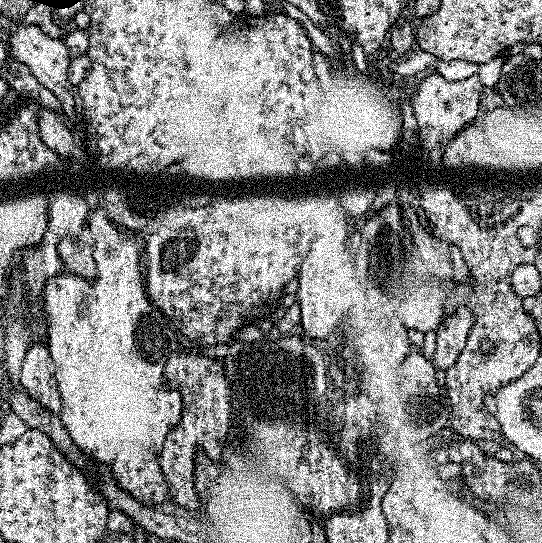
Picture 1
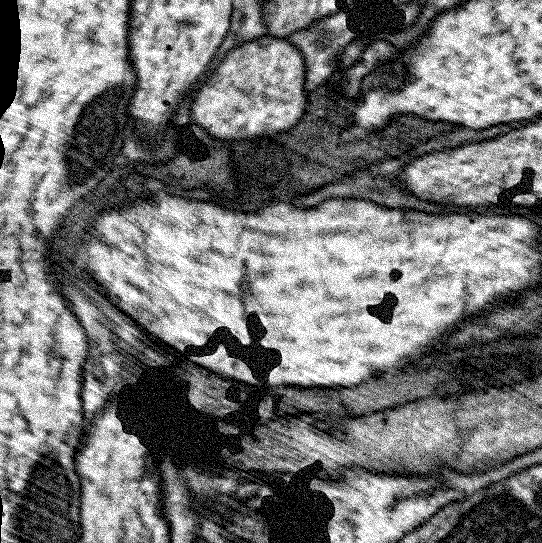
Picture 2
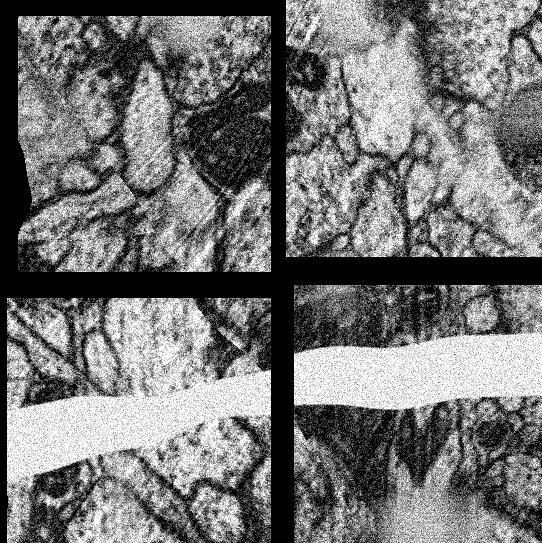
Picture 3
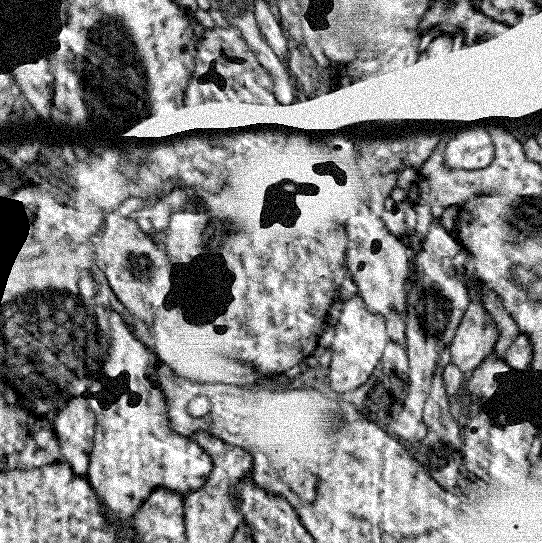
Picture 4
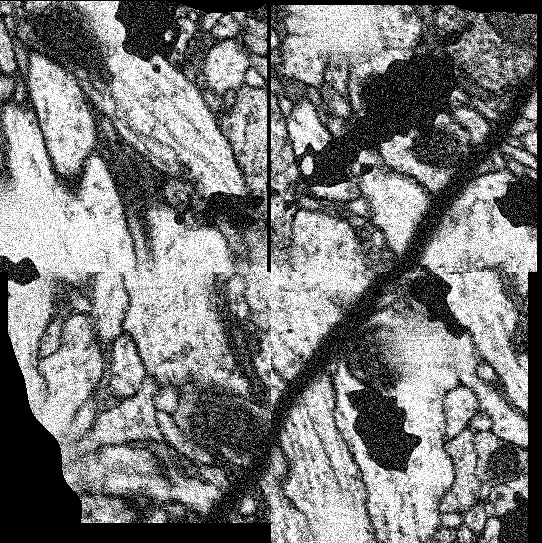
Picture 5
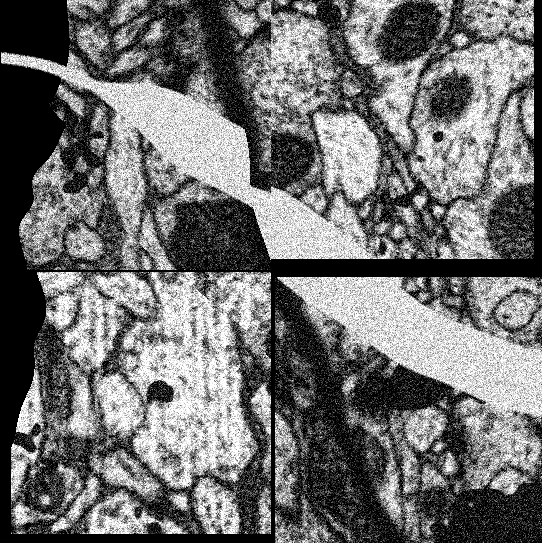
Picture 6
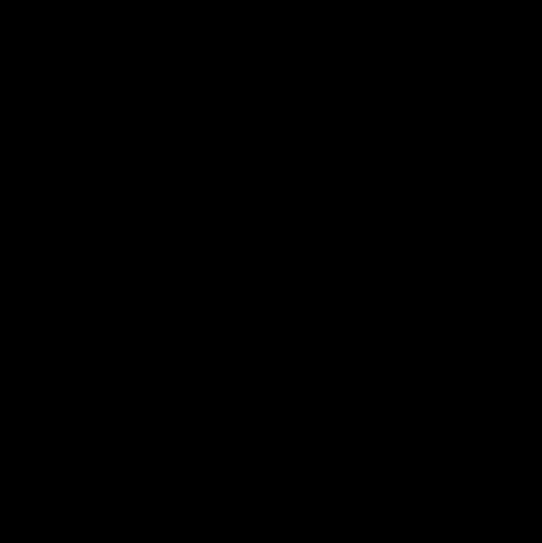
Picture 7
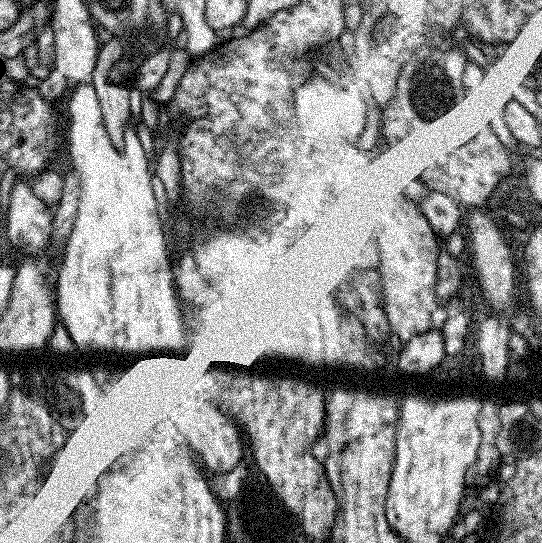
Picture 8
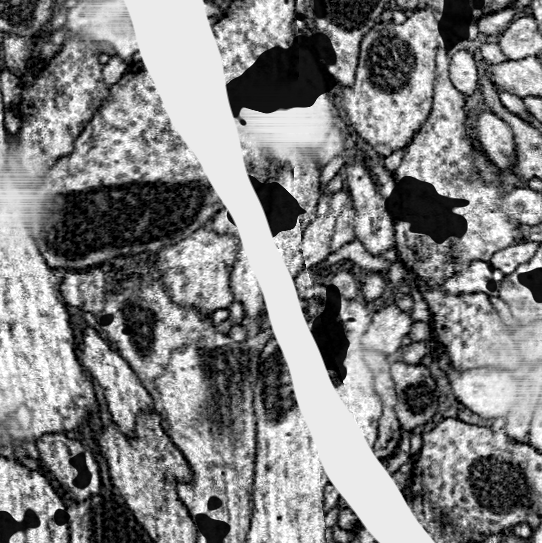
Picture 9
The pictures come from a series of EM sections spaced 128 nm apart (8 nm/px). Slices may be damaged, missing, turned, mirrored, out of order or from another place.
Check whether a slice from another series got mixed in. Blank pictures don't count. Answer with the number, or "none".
2

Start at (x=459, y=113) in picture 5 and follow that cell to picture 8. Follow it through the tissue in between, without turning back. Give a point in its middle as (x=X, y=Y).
(x=473, y=77)

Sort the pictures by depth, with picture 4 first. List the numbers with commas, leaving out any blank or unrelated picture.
4, 1, 3, 6, 9, 8, 5

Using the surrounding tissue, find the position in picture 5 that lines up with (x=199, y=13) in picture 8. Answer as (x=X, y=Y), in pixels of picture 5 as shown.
(x=203, y=66)

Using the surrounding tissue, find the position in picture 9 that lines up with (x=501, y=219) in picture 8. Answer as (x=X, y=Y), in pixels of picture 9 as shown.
(x=379, y=143)

